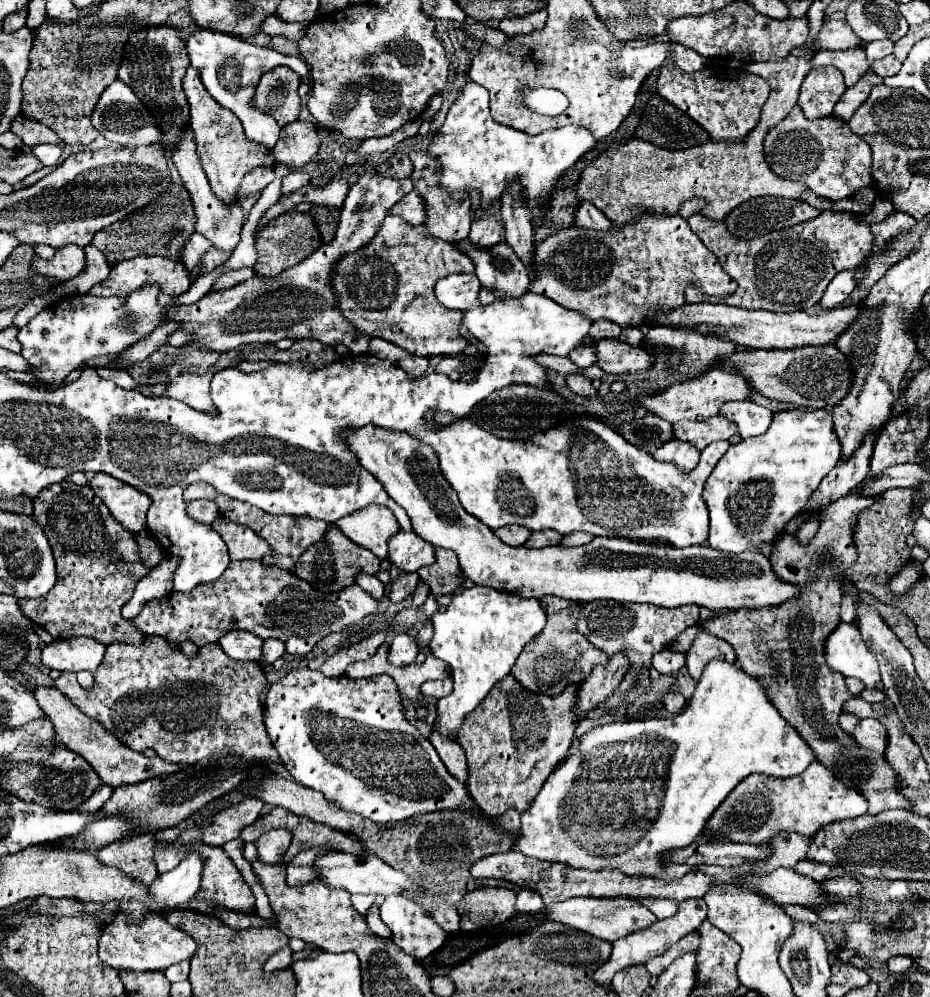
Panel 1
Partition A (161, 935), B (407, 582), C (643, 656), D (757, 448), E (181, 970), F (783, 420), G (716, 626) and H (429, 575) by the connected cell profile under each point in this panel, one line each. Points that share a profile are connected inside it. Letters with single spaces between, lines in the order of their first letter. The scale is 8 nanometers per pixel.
A
B
C
D F
E
G
H

